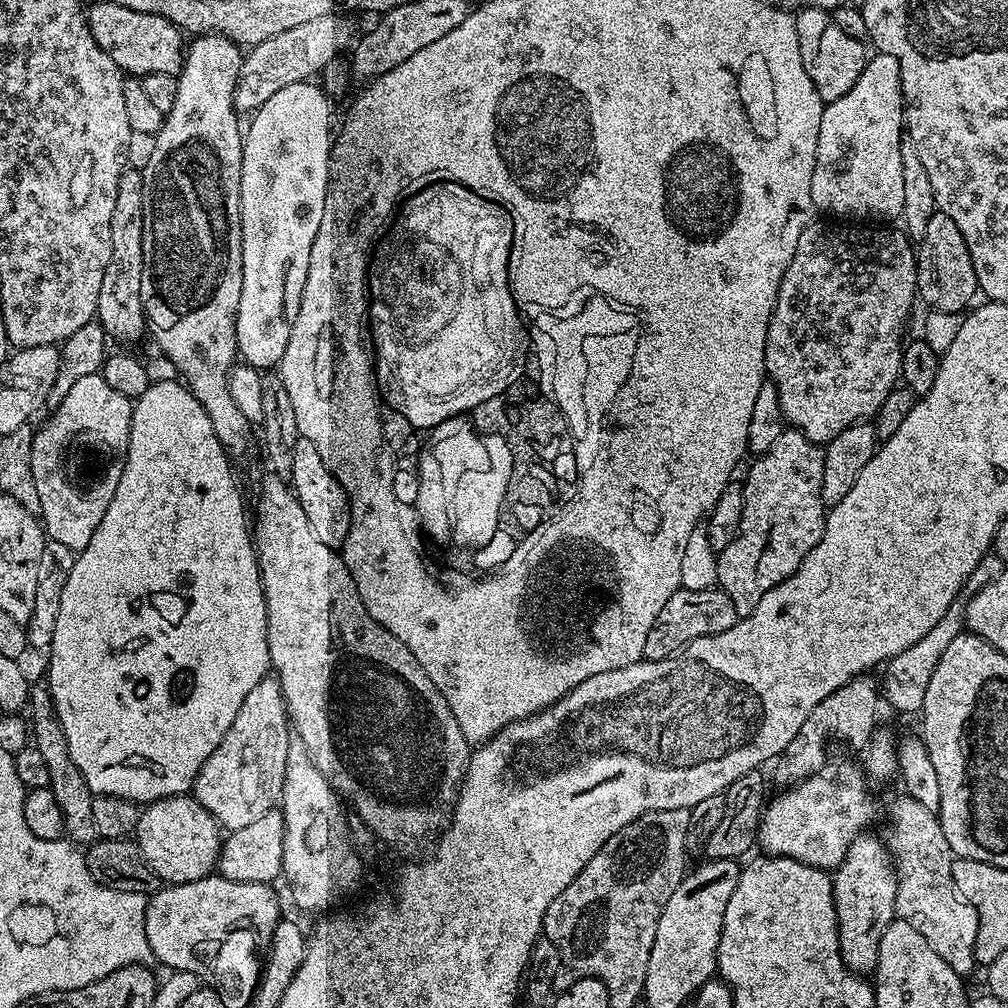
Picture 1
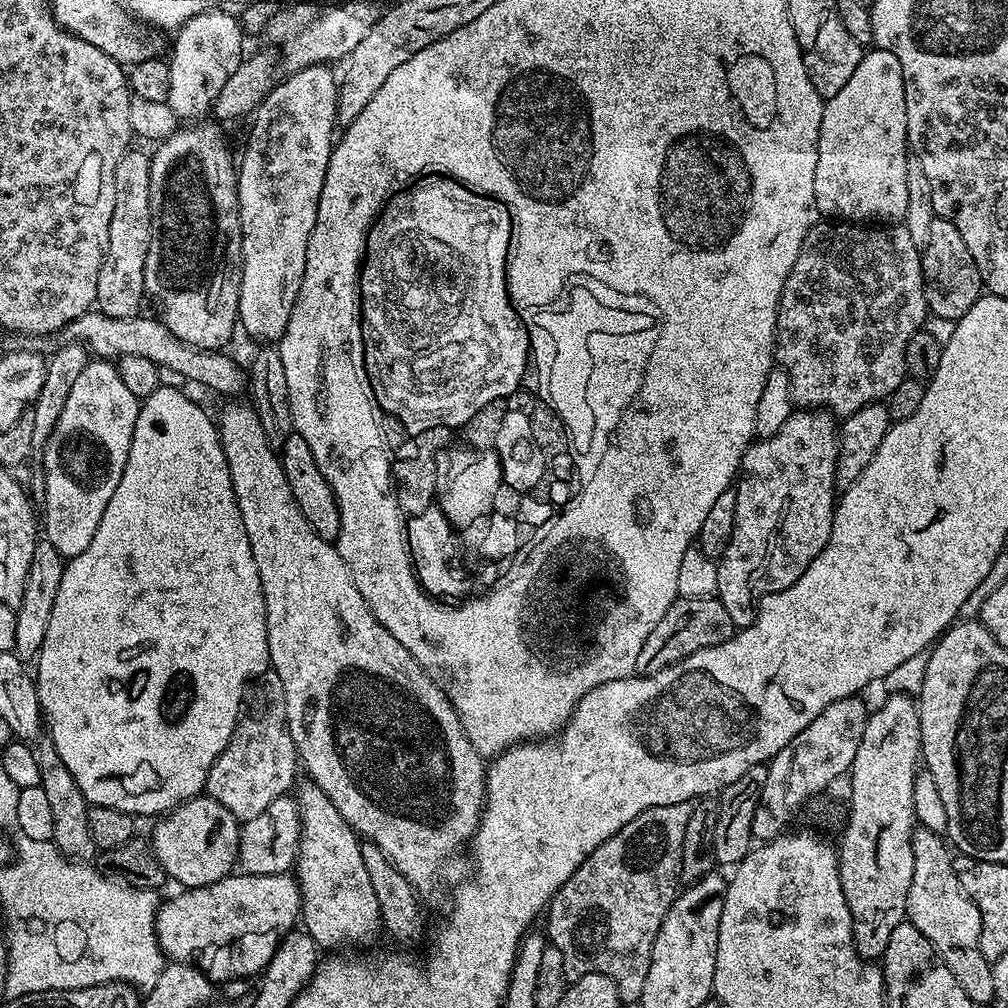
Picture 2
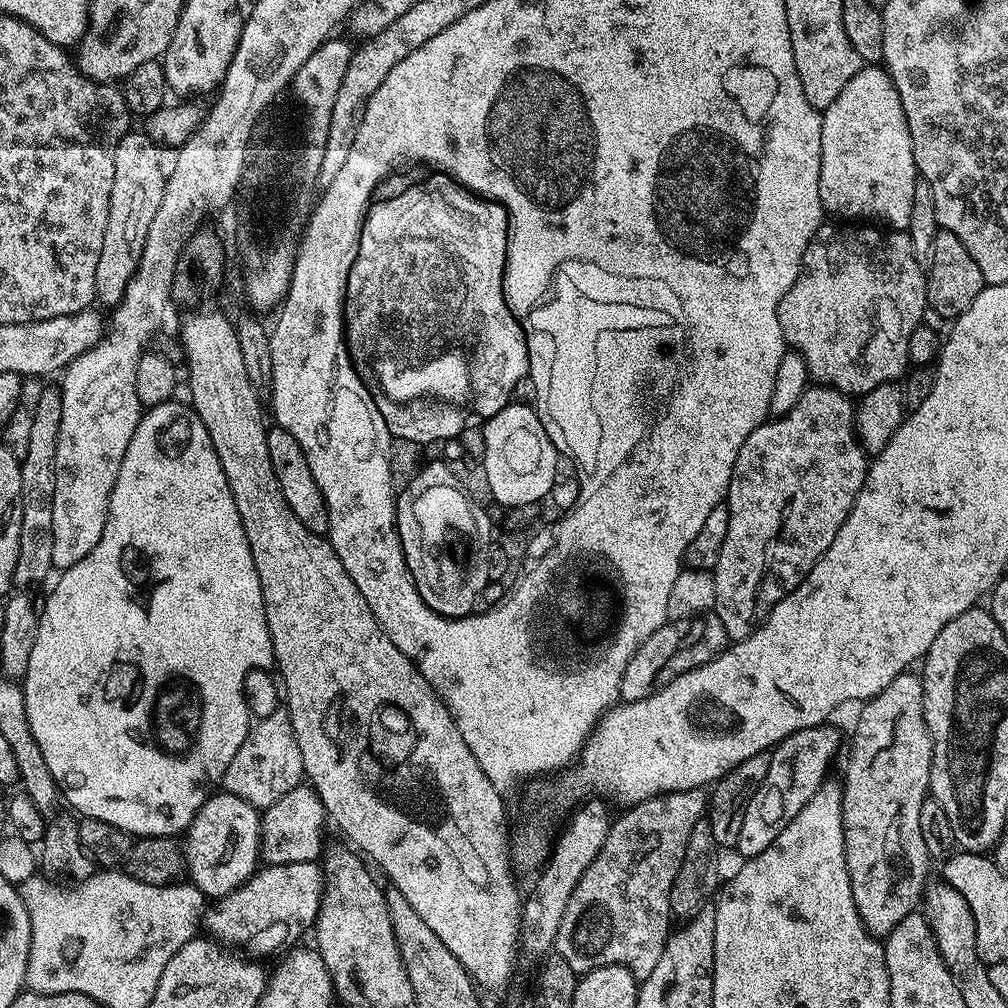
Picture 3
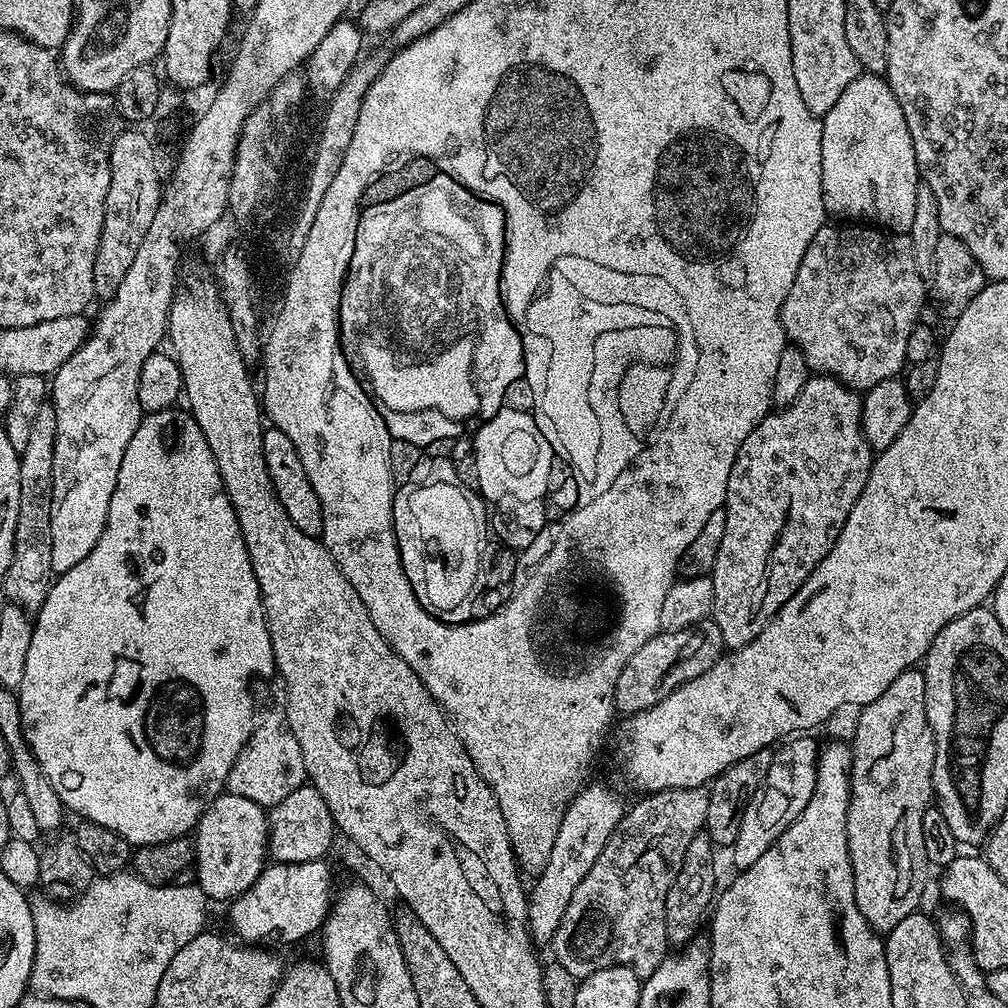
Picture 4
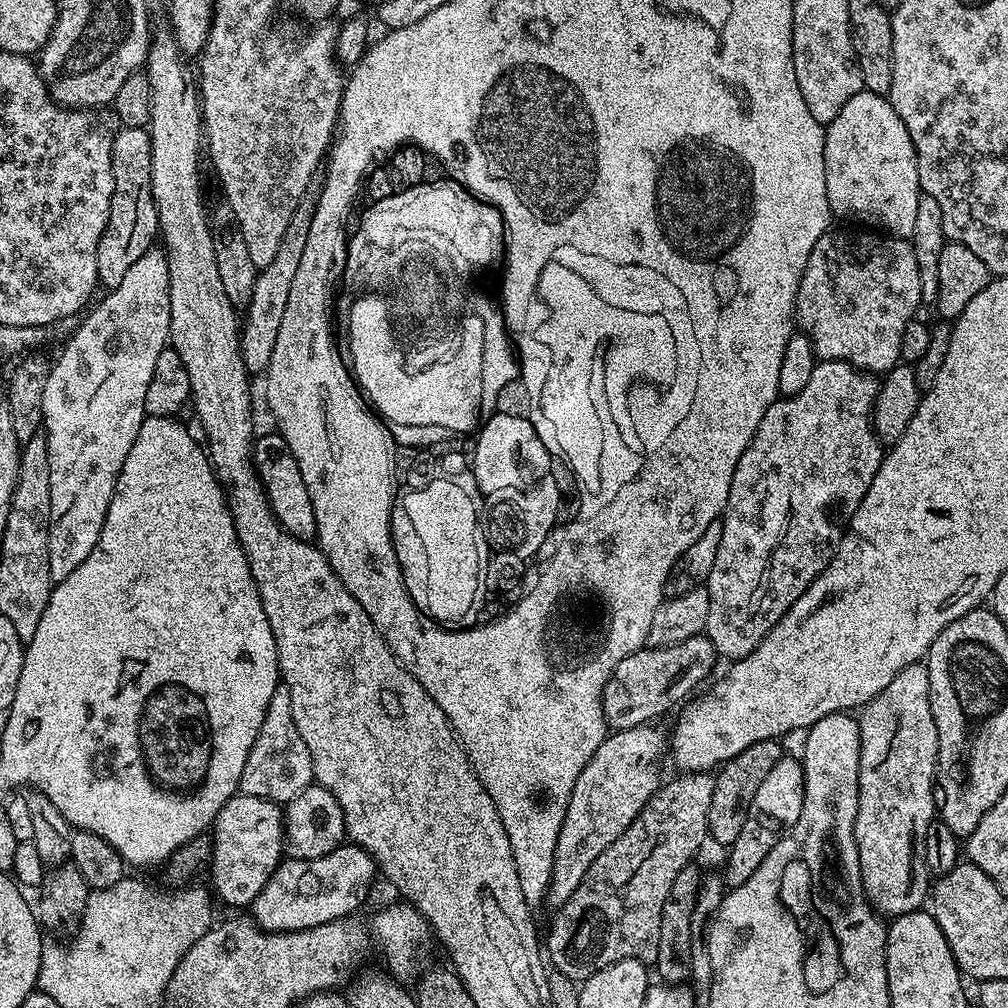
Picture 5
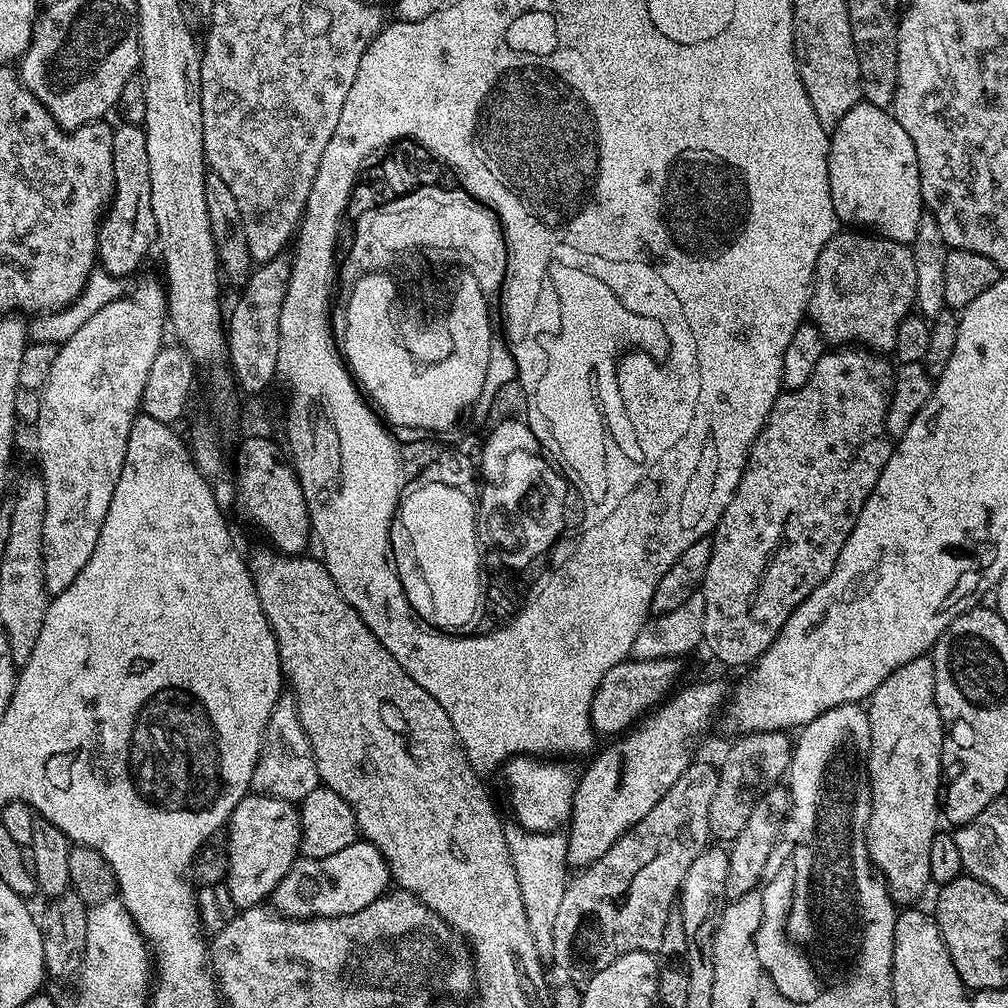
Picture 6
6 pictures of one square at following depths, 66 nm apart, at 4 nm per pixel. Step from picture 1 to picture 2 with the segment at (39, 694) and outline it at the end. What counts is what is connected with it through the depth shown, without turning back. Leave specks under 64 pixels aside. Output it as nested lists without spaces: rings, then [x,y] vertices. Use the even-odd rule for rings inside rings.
[[[44,734],[35,741],[38,766],[42,770],[40,788],[46,790],[46,798],[50,801],[50,810],[54,813],[54,834],[51,841],[57,850],[69,860],[88,862],[97,855],[98,849],[94,838],[90,834],[90,822],[88,821],[88,809],[90,807],[87,798],[78,790],[78,782],[66,770],[62,758],[58,758],[58,750],[54,746],[52,737]]]

